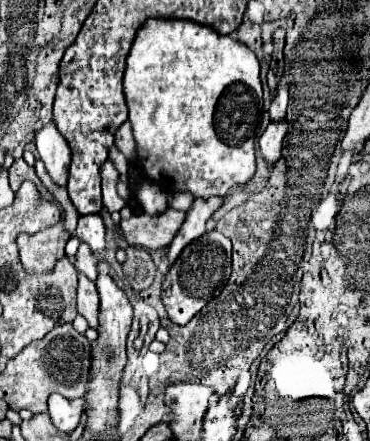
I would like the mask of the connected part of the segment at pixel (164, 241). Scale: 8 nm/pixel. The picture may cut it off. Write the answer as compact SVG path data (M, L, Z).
M165 209L159 215L131 215L131 219L121 221L123 235L131 247L143 249L165 249L169 241L173 241L181 221L185 219L185 211Z

